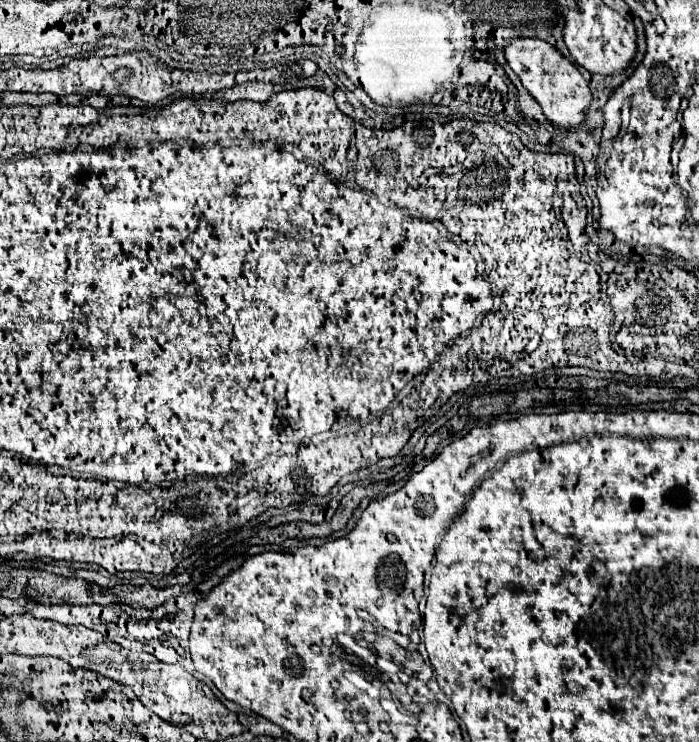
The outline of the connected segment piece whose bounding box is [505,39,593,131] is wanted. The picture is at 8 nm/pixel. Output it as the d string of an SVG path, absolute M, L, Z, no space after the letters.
M513 39L505 45L505 57L511 69L519 75L523 87L541 105L543 115L553 127L571 131L583 123L589 103L593 99L591 89L587 87L587 81L579 73L579 69L569 59L565 59L553 45L541 39Z

